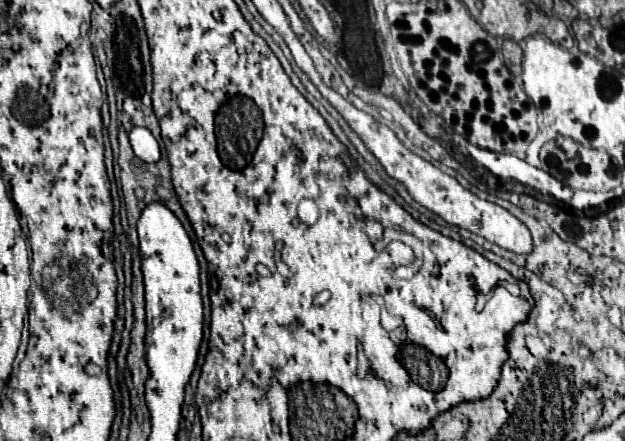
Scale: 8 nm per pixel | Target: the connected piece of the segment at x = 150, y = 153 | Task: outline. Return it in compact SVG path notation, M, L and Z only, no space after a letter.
M133 128L129 134L133 152L137 158L141 160L159 160L159 144L155 140L155 136L147 130L147 128Z

